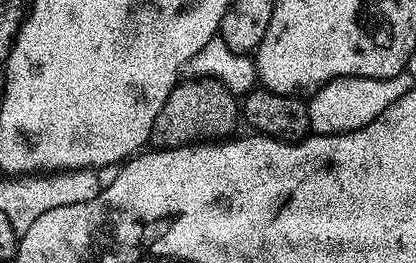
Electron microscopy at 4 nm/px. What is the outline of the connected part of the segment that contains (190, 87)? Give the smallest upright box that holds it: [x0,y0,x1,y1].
[150,76,240,148]

